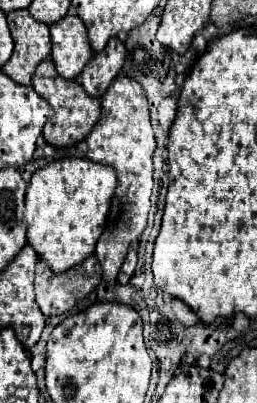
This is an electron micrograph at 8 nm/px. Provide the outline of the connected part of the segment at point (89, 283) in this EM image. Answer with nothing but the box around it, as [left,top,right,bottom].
[35,254,103,316]

